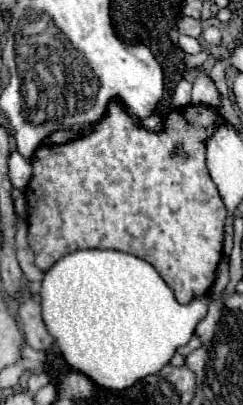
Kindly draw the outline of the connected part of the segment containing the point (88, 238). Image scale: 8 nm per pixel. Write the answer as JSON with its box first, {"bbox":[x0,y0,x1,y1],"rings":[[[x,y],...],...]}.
{"bbox":[24,103,226,305],"rings":[[[112,103],[108,107],[106,117],[88,135],[82,135],[80,139],[76,139],[72,143],[64,143],[64,145],[40,145],[34,151],[34,155],[30,157],[30,163],[32,163],[32,179],[28,181],[28,185],[24,189],[24,197],[26,197],[26,203],[28,203],[28,209],[26,209],[28,247],[30,247],[30,251],[34,251],[34,255],[36,255],[36,261],[34,263],[36,263],[36,267],[40,271],[48,271],[60,257],[64,257],[64,255],[68,255],[72,251],[78,251],[78,249],[118,249],[118,251],[136,255],[136,257],[148,261],[152,267],[156,267],[156,271],[160,273],[160,277],[172,287],[178,303],[188,305],[192,299],[206,295],[206,291],[214,283],[214,271],[216,271],[216,265],[218,265],[218,261],[222,257],[226,207],[224,207],[222,197],[218,195],[218,189],[216,189],[212,177],[208,175],[204,143],[206,143],[208,135],[212,135],[212,131],[216,131],[216,125],[222,123],[222,119],[210,107],[208,109],[206,107],[186,107],[186,109],[172,111],[164,121],[166,121],[164,123],[164,127],[166,127],[164,131],[150,133],[150,131],[138,127],[136,125],[136,119],[120,103]]]}

